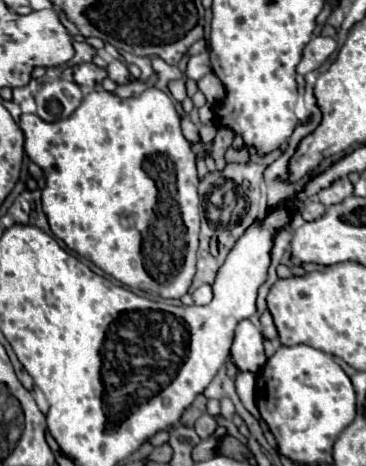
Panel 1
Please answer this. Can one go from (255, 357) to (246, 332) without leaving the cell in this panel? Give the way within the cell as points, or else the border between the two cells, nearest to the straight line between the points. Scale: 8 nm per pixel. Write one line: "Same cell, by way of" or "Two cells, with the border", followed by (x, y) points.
Same cell, by way of (249, 347)

